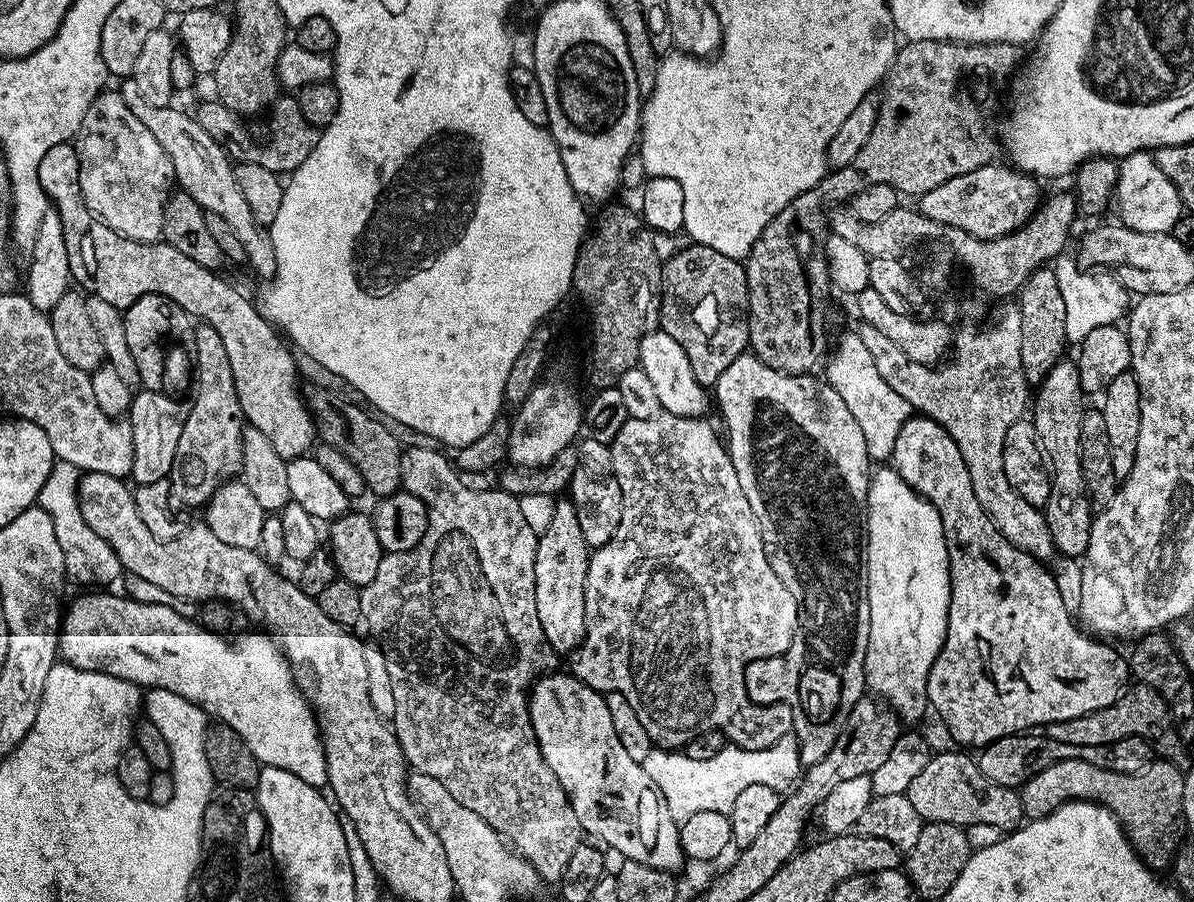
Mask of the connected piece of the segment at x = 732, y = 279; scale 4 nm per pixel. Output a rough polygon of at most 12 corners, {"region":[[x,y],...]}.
{"region":[[663,261],[660,328],[714,386],[748,348],[744,264]]}

